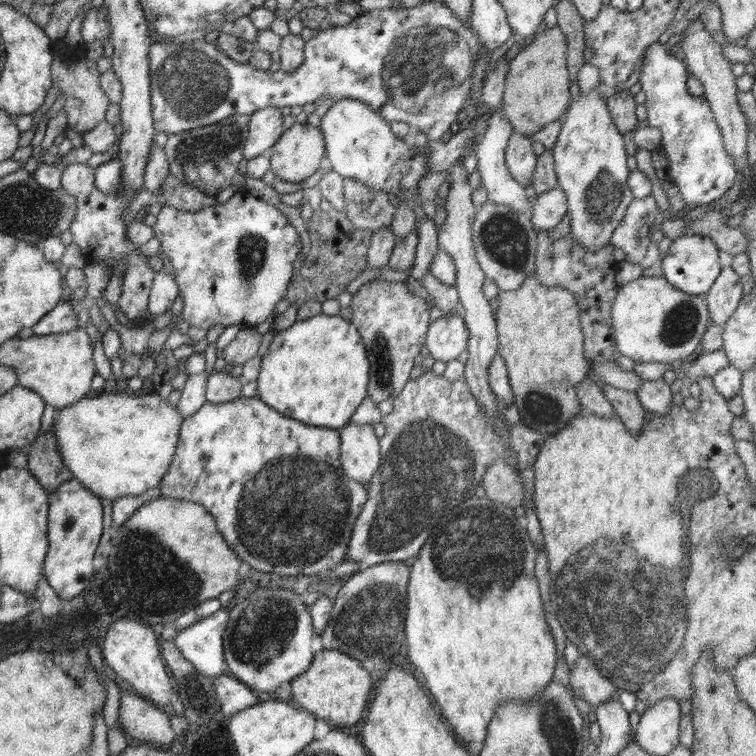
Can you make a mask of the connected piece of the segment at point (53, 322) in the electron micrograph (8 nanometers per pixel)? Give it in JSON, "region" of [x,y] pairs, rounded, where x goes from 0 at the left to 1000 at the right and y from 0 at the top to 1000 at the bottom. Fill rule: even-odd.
{"region":[[[79,398],[75,403],[62,413],[41,434],[45,443],[77,442],[90,439],[102,431],[102,418],[95,409],[94,398]]]}

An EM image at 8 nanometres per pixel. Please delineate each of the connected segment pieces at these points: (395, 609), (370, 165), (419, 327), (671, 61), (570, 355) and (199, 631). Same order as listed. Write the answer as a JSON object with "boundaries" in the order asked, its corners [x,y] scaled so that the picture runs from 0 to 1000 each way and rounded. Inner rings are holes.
{"boundaries":[[[[516,742],[468,757],[447,780],[437,820],[423,839],[429,857],[452,861],[474,874],[489,870],[500,878],[500,884],[508,881],[508,886],[521,878],[524,884],[545,884],[537,870],[538,847],[534,839],[542,755],[533,742]]],[[[446,131],[425,155],[422,169],[430,185],[430,214],[450,233],[474,237],[481,246],[508,257],[530,251],[529,238],[540,228],[548,204],[541,184],[524,181],[505,152],[484,136]]],[[[495,369],[476,378],[474,386],[466,390],[463,425],[471,430],[478,444],[478,452],[484,462],[488,476],[487,525],[500,534],[509,529],[521,529],[529,522],[538,504],[542,503],[542,489],[548,487],[548,474],[556,468],[561,458],[569,426],[563,398],[550,390],[537,373],[505,372]]],[[[872,57],[860,58],[851,75],[844,108],[854,124],[856,161],[874,172],[878,201],[886,212],[882,235],[897,246],[907,269],[902,278],[926,278],[955,262],[975,238],[971,210],[960,201],[938,135],[910,123],[907,107],[913,98],[906,83],[882,71],[880,61]]],[[[706,365],[696,368],[683,384],[661,384],[655,394],[647,397],[647,401],[657,426],[659,470],[667,475],[690,561],[722,579],[743,571],[743,566],[762,548],[772,545],[762,522],[762,511],[780,493],[778,488],[780,476],[774,472],[771,464],[769,415],[761,392],[743,380],[720,378]]],[[[288,806],[280,815],[274,815],[257,825],[247,829],[235,831],[233,843],[229,845],[230,852],[241,864],[241,868],[255,880],[258,889],[267,889],[272,894],[286,897],[290,893],[302,890],[302,880],[299,878],[295,864],[295,841],[296,832],[303,821],[303,810],[299,806]]]]}

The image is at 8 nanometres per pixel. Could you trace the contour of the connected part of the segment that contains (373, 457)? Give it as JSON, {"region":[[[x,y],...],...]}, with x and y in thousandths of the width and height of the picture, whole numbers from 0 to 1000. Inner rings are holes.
{"region":[[[460,561],[448,570],[450,608],[459,631],[476,640],[489,638],[504,614],[501,581],[492,562]]]}

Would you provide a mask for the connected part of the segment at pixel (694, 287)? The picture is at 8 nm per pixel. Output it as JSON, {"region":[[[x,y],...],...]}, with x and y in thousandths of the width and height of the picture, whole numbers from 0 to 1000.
{"region":[[[918,310],[898,312],[889,317],[876,343],[877,366],[907,389],[931,392],[954,361],[950,333],[951,329],[940,315]]]}

